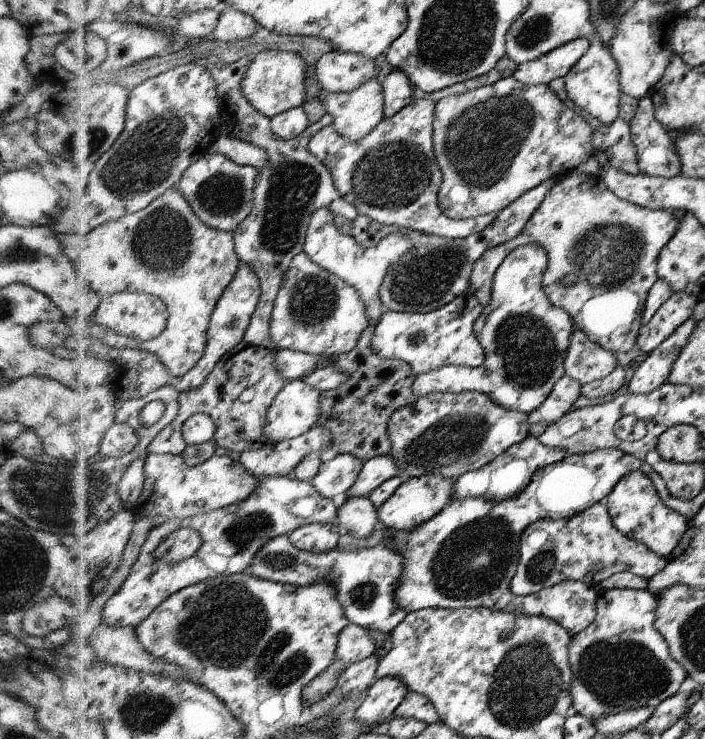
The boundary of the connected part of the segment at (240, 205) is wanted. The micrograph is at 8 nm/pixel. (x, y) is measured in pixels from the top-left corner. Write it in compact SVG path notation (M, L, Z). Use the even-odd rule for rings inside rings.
M209 152L187 170L178 187L208 226L236 232L256 206L255 194L260 171L256 166L238 164L220 152Z

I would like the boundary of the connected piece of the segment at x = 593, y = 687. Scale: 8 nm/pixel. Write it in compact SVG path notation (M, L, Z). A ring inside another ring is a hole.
M610 589L600 592L595 621L583 632L572 635L568 646L572 668L571 705L578 714L598 720L602 716L626 710L642 707L655 709L688 684L687 671L672 658L667 639L654 626L656 608L656 596L648 590Z

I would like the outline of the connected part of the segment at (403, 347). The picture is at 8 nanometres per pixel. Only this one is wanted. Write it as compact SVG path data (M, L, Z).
M470 291L429 313L385 309L380 322L373 327L372 352L380 358L400 359L410 363L416 375L448 365L477 366L485 355L474 331L475 322L482 316L482 312L482 303Z

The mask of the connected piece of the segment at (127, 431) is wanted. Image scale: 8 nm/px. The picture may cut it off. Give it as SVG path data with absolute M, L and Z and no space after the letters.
M117 422L104 438L99 458L124 458L140 444L138 431L128 423Z

